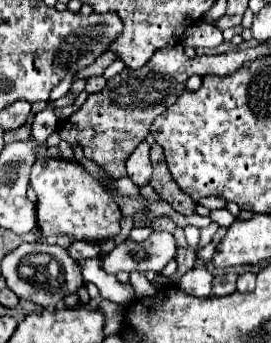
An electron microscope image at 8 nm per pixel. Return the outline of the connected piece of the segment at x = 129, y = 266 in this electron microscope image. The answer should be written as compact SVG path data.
M152 233L146 241L136 243L126 239L116 245L104 259L102 267L106 273L118 271L156 271L160 273L166 263L170 263L176 255L176 239L170 233Z

